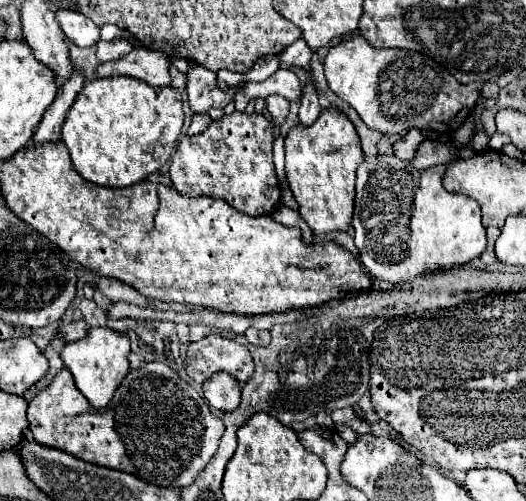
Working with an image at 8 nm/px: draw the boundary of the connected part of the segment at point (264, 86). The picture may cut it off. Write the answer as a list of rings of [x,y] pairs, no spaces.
[[[278,69],[272,77],[268,77],[266,81],[262,83],[254,83],[254,85],[246,85],[236,97],[234,97],[234,103],[236,103],[236,111],[246,111],[246,105],[248,105],[248,99],[266,99],[270,95],[282,95],[286,97],[288,101],[298,101],[302,97],[302,85],[298,81],[298,77],[290,71],[290,69]]]

